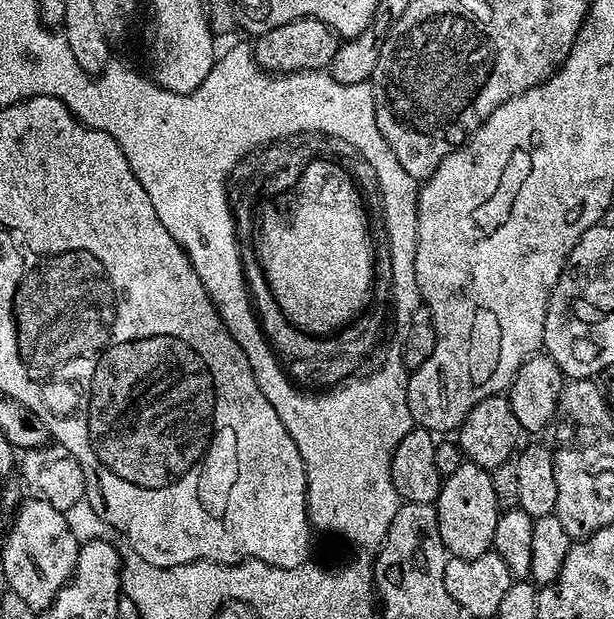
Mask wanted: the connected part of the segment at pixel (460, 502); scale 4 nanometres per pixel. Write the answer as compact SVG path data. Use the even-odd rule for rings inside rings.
M464 460L456 472L441 481L440 495L436 498L434 505L438 516L438 532L442 532L442 544L448 549L451 557L477 558L492 550L494 528L498 524L502 511L500 505L496 503L494 484L489 471Z

